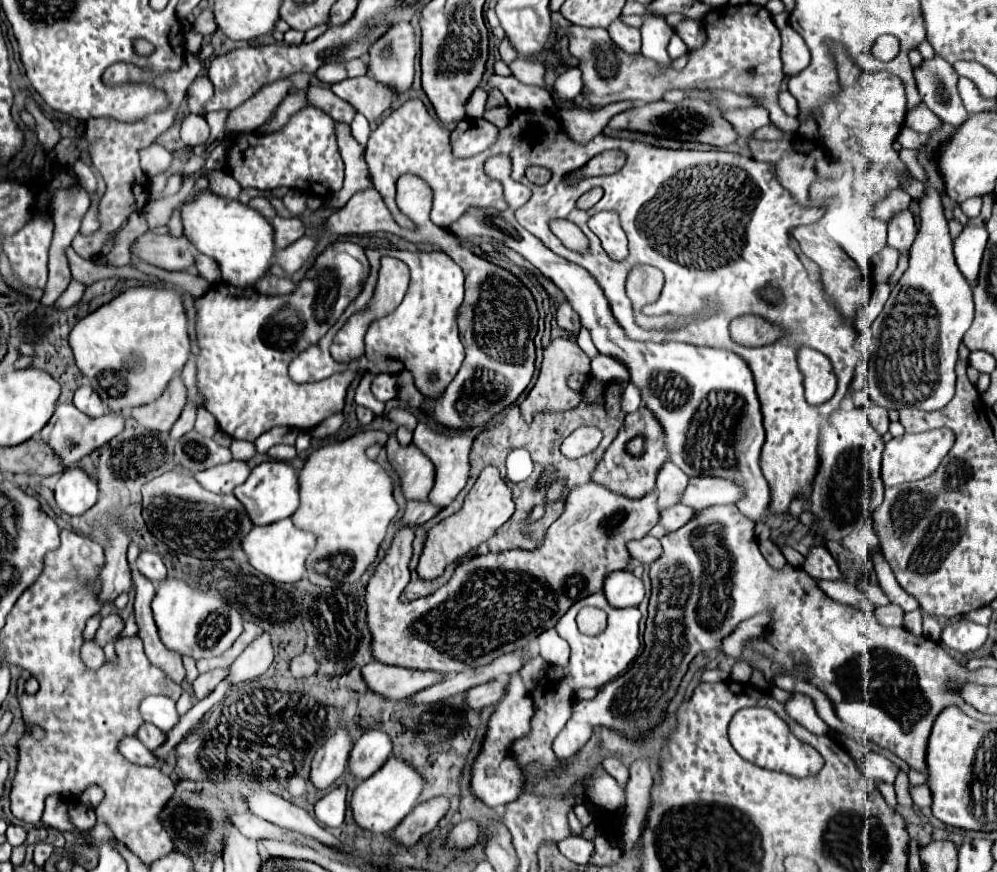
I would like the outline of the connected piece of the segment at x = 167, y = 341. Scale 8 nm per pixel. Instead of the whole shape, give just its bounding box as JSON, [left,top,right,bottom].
[70,288,190,410]

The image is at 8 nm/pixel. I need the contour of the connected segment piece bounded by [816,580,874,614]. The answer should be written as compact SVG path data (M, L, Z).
M816 580L816 584L818 584L818 588L824 592L824 594L828 594L830 598L834 598L836 602L842 602L842 604L850 604L850 606L862 606L862 610L866 610L866 612L874 612L874 606L868 602L868 598L856 588L856 586L852 586L852 584L848 584L848 582L828 582L828 580Z

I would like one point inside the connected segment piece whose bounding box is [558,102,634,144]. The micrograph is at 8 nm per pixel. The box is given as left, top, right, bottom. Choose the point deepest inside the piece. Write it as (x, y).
(580, 124)

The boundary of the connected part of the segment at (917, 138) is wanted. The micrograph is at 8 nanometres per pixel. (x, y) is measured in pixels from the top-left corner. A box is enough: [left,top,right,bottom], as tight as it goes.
[898,128,928,148]

